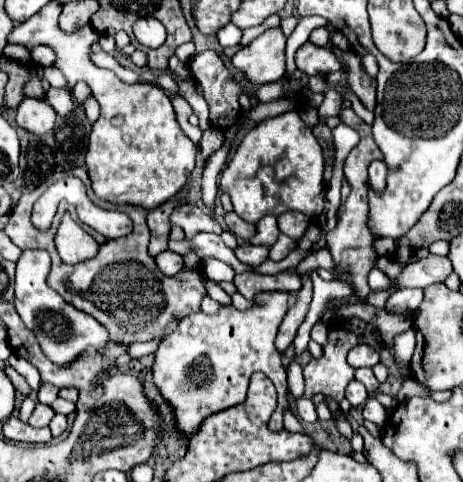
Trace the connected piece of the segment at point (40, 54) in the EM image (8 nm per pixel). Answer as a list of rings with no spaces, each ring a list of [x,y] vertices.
[[[46,45],[34,47],[31,50],[30,55],[31,60],[42,67],[52,66],[56,59],[54,51]]]

